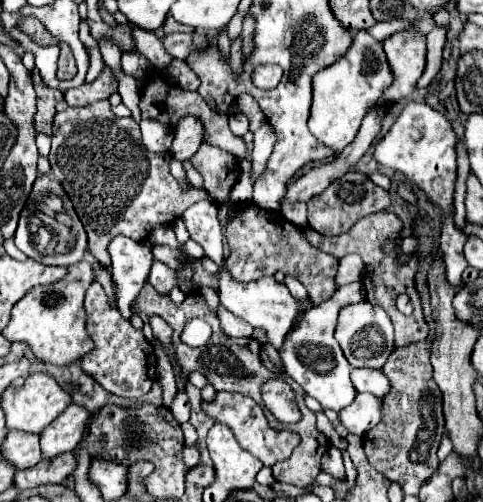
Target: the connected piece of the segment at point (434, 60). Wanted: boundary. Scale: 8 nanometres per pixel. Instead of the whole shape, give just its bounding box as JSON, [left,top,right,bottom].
[417,26,446,89]

